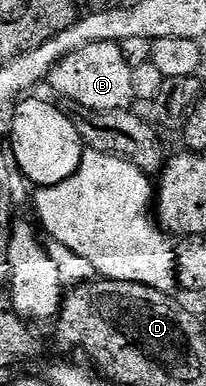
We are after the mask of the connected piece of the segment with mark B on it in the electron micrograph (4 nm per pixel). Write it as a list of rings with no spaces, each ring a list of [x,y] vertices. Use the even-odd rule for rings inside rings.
[[[99,43],[98,45],[86,45],[84,49],[78,49],[70,53],[48,74],[47,86],[52,86],[57,91],[60,99],[78,101],[78,105],[86,105],[86,109],[95,111],[127,111],[137,102],[134,93],[134,69],[126,61],[118,43]]]

